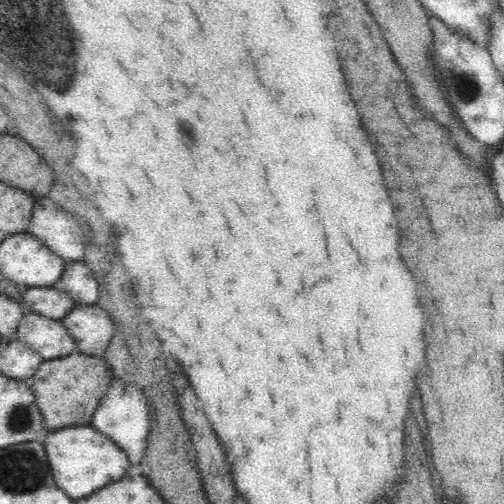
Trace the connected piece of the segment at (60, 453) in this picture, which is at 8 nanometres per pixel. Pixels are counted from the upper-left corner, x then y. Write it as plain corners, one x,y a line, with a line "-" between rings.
91,424
70,425
48,432
44,450
58,488
75,501
123,477
131,466
128,455
108,435
97,431

